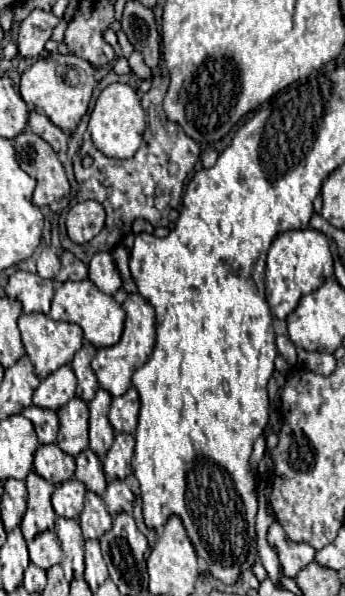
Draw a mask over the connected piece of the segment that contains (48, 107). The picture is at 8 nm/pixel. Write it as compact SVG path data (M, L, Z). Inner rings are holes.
M69 54L69 56L63 58L63 62L57 60L57 58L51 58L51 56L43 56L31 68L27 68L23 72L23 76L21 76L21 96L23 96L25 104L29 106L29 110L37 110L37 112L45 114L55 126L61 126L63 130L73 132L77 128L79 120L87 112L87 106L89 106L89 100L91 100L91 92L93 92L93 86L95 86L93 74L95 74L95 68L87 60L83 60L79 56ZM63 64L71 64L71 66L75 66L81 72L83 82L79 86L71 88L59 78L59 66L63 66Z

